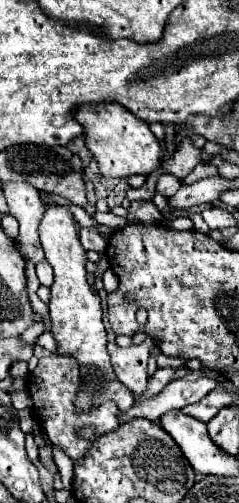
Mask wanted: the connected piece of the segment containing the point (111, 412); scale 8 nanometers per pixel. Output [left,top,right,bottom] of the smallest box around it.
[27,354,119,460]

